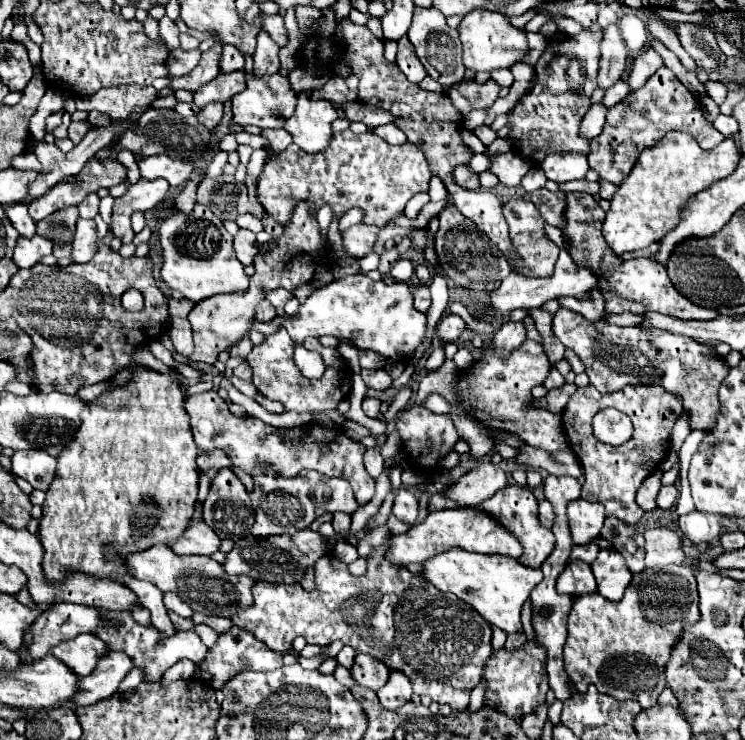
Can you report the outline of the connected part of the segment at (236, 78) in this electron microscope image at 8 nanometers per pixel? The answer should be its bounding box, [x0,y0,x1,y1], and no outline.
[194,72,246,106]

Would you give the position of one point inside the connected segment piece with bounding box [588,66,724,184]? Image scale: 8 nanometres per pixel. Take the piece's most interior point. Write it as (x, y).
(663, 104)

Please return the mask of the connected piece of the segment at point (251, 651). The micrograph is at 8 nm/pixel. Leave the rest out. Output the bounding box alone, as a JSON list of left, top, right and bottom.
[200,626,282,690]

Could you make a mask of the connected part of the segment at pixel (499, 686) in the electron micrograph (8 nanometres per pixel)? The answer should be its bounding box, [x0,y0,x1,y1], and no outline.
[484,642,548,718]

